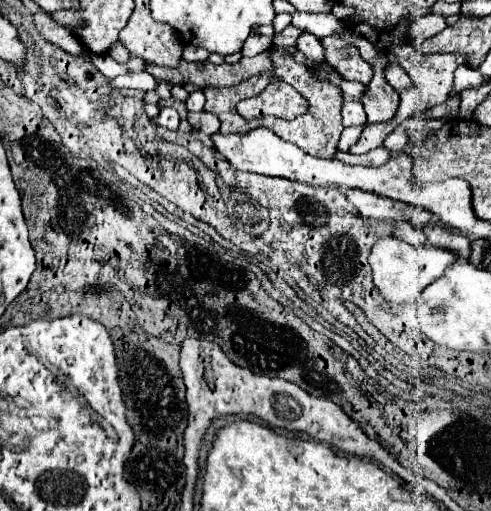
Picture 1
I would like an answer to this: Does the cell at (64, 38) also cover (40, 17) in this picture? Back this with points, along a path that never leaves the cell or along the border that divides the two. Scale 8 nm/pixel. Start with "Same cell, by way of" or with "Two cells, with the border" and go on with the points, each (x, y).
Same cell, by way of (47, 32)

